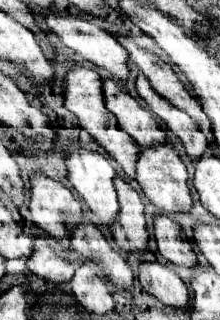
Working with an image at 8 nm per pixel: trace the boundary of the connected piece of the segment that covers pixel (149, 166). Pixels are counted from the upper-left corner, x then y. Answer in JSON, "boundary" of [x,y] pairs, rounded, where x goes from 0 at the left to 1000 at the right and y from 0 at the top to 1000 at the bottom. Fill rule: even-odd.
{"boundary":[[[755,441],[718,459],[636,459],[627,478],[627,509],[618,509],[618,559],[636,584],[655,591],[664,616],[736,659],[736,666],[818,666],[818,659],[864,659],[873,622],[855,597],[855,541],[836,509],[818,503],[809,478],[791,459]]]}

